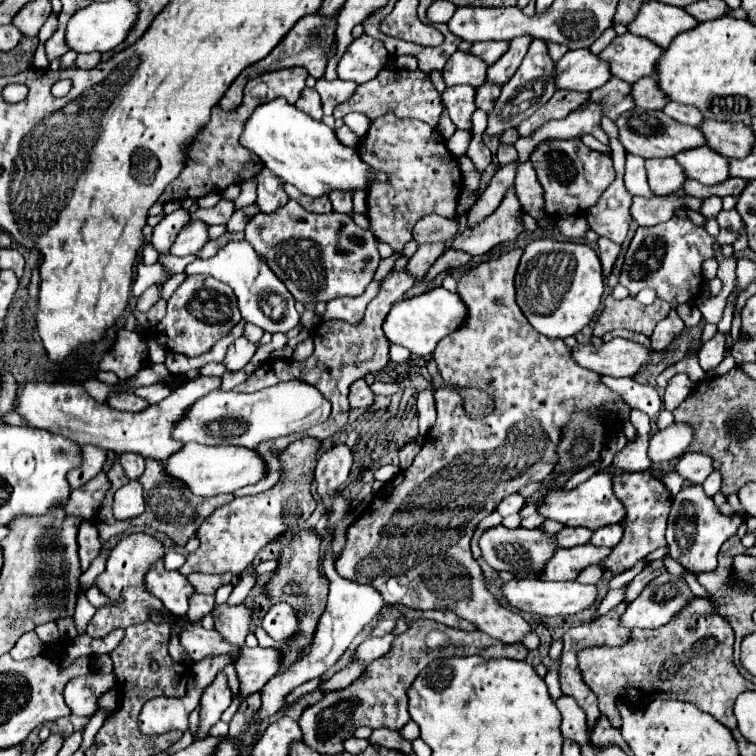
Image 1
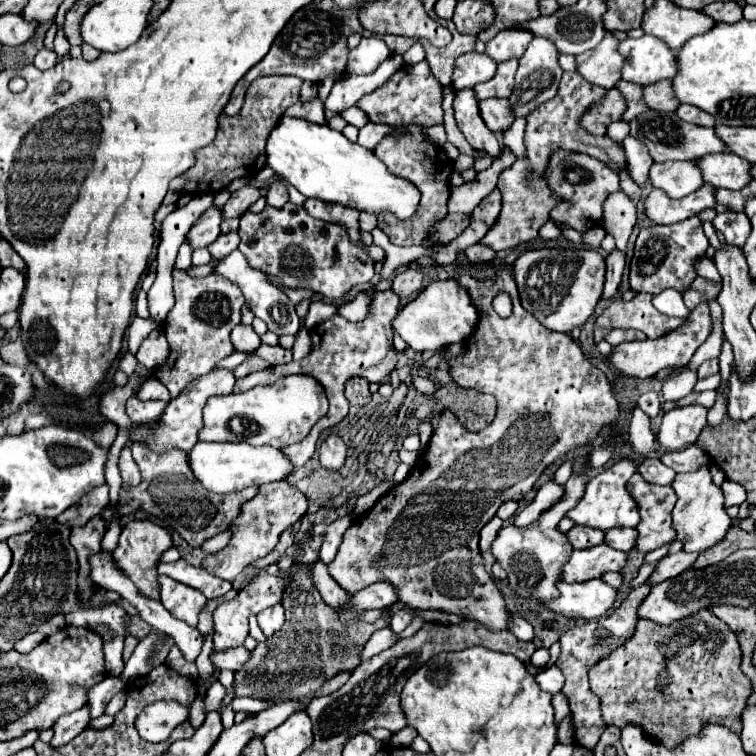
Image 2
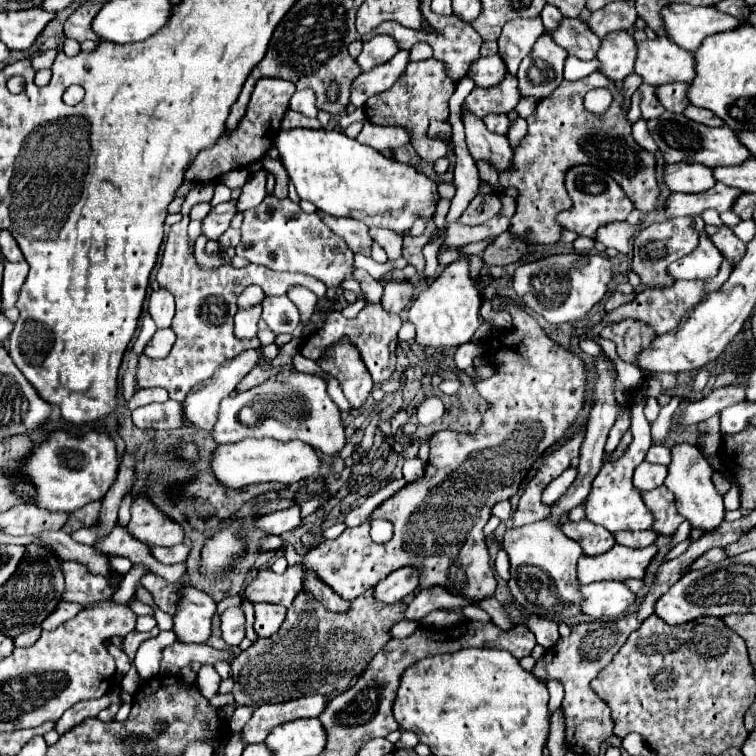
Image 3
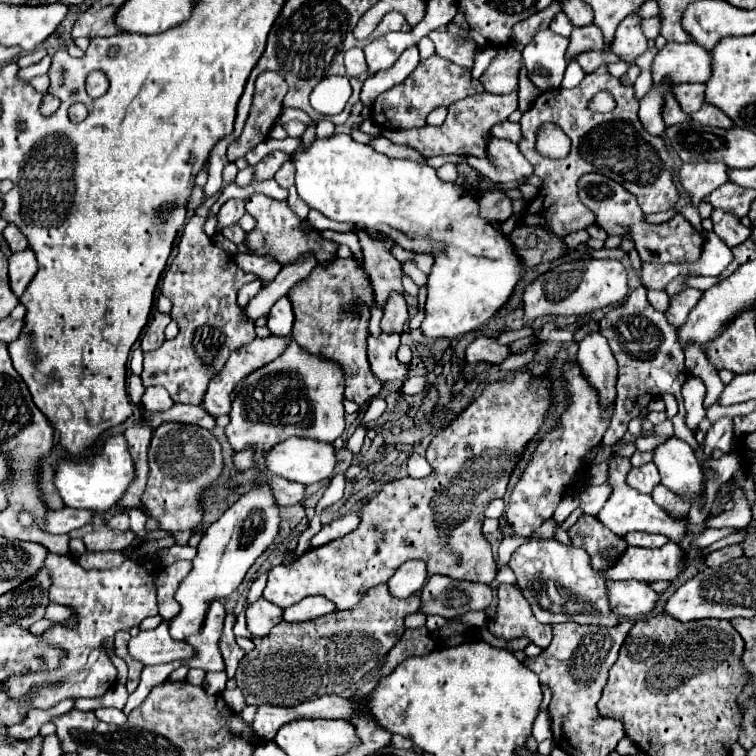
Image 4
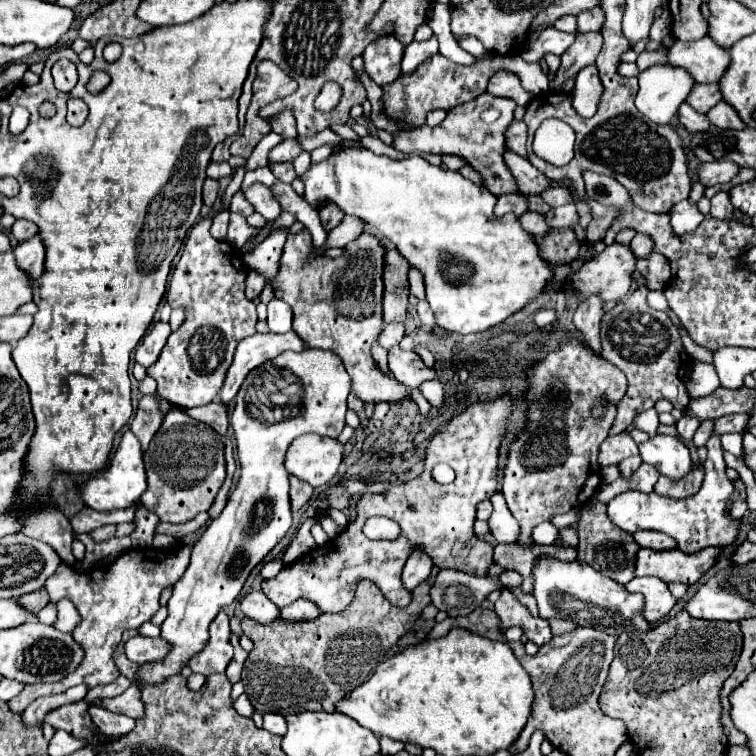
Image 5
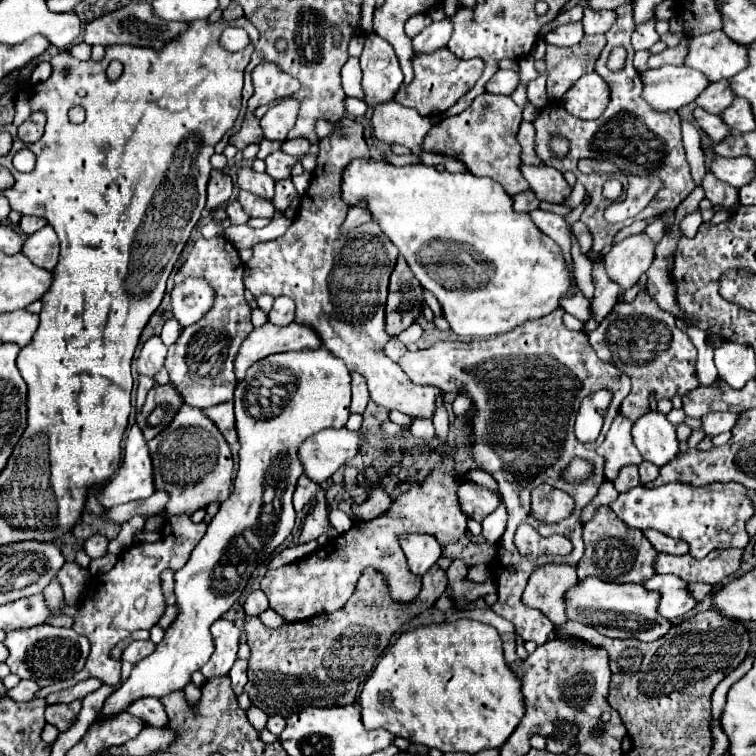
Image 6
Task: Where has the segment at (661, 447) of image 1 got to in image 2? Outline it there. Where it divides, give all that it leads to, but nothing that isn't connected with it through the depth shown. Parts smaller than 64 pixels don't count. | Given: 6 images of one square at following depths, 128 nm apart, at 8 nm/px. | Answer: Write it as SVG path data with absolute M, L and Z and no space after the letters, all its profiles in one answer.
M700 404L672 408L662 418L658 442L666 450L682 450L688 444L694 444L696 436L706 426L706 414L708 414L708 408Z

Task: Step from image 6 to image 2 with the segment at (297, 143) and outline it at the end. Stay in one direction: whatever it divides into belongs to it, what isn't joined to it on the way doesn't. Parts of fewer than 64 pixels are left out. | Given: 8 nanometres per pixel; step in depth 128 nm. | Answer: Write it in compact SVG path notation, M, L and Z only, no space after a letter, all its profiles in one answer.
M252 184L232 192L230 200L224 204L224 218L240 218L256 200L260 198L260 190Z

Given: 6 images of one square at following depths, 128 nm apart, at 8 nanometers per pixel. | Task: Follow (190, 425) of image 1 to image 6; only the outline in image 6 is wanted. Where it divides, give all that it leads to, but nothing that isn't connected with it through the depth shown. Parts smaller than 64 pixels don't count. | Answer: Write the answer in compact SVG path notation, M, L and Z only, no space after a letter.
M326 348L272 354L272 356L262 358L260 362L256 362L256 364L246 372L244 380L238 382L236 392L234 392L234 410L236 410L236 430L238 430L238 438L240 438L240 468L238 468L236 480L234 480L234 492L230 494L230 500L228 500L228 502L220 504L218 514L216 514L216 516L212 518L212 522L208 524L208 530L206 530L204 538L202 538L202 540L196 544L196 548L192 550L192 554L190 554L186 566L180 568L180 570L174 574L174 580L176 580L176 598L178 598L178 608L180 608L178 618L176 618L176 620L172 622L172 626L166 630L166 636L164 636L164 640L156 646L156 650L154 650L150 656L146 656L144 660L140 660L140 662L134 666L130 678L104 702L104 706L102 706L100 714L98 714L100 718L108 718L108 716L116 716L116 714L120 714L120 712L126 712L126 708L128 708L132 702L136 702L138 698L146 698L146 696L160 698L160 696L168 696L168 694L172 694L172 692L182 690L186 684L192 682L192 672L200 670L200 668L210 660L210 656L212 656L212 652L214 652L214 642L212 642L212 634L210 634L212 622L218 620L218 618L222 618L222 614L226 614L226 612L232 608L232 604L240 598L240 594L242 594L242 590L244 590L248 578L250 578L252 572L256 570L256 566L258 566L260 562L264 562L264 560L270 556L270 552L274 552L274 550L290 536L290 532L292 532L292 528L294 528L296 512L294 512L294 506L292 506L292 494L294 494L294 488L296 488L298 478L304 474L304 466L302 466L302 462L300 462L300 458L298 458L298 446L300 446L306 438L310 438L312 434L316 434L316 432L320 432L320 430L324 430L324 428L330 428L330 426L332 426L332 428L342 428L342 426L346 426L346 420L348 420L348 416L350 416L350 372L348 372L346 364L344 364L340 358L332 356L332 352L328 352Z

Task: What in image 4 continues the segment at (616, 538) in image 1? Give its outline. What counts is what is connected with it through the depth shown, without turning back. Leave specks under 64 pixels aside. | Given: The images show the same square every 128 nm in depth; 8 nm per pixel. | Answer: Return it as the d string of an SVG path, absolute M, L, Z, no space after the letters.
M630 532L624 536L624 540L630 546L644 546L644 548L660 548L668 542L666 536L660 534L648 534L648 532Z

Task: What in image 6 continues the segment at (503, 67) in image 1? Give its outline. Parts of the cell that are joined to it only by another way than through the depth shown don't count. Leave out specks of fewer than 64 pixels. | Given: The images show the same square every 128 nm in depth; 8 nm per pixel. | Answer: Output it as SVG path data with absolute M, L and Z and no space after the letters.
M484 92L482 96L474 98L472 106L466 108L464 112L434 124L432 132L428 132L428 136L424 138L424 150L460 160L474 176L488 176L504 184L504 190L510 196L516 196L530 188L520 172L522 148L516 138L520 122L522 122L522 108L516 106L516 102L510 96Z

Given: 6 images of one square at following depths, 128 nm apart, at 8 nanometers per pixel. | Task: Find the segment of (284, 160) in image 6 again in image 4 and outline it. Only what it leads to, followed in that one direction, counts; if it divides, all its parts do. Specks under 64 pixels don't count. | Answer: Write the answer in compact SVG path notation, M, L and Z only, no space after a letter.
M284 162L282 168L276 172L274 180L282 186L282 188L290 188L294 184L294 164L292 162Z

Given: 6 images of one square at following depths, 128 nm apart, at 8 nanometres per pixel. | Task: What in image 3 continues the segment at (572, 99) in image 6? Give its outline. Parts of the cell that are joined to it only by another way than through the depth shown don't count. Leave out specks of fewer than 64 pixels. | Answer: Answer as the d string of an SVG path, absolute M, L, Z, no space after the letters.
M562 20L560 28L552 34L556 44L566 48L572 56L580 60L594 60L600 50L600 40L596 34L588 32L584 20Z

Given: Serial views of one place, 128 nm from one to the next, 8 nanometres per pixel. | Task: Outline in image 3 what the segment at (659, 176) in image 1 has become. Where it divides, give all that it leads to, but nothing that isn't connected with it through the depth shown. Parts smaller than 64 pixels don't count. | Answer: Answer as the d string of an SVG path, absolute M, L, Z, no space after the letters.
M694 162L668 164L664 170L664 176L672 192L696 194L696 192L706 192L712 188L712 184L716 184L714 170Z

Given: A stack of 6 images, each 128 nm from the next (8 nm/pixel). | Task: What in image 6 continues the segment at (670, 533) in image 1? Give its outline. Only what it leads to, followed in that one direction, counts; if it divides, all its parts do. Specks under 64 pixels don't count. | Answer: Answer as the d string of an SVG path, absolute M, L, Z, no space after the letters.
M658 410L646 412L632 424L632 438L642 458L656 466L668 464L680 452L674 424Z

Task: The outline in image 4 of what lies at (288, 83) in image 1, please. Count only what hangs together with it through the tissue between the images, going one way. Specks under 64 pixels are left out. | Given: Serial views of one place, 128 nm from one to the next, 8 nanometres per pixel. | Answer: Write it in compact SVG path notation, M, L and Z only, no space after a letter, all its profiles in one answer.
M262 72L256 80L256 92L254 102L250 108L250 116L246 120L244 132L238 140L234 140L228 146L228 160L234 162L236 158L244 156L248 150L252 150L256 144L264 142L268 138L270 128L274 126L276 118L282 110L282 98L288 92L286 80L276 72Z

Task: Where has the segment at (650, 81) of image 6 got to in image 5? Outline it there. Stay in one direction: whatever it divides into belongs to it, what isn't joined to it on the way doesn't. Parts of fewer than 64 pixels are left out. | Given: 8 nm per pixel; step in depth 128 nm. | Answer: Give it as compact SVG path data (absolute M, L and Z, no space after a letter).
M650 66L640 72L636 108L656 124L668 124L696 86L690 72L678 66Z

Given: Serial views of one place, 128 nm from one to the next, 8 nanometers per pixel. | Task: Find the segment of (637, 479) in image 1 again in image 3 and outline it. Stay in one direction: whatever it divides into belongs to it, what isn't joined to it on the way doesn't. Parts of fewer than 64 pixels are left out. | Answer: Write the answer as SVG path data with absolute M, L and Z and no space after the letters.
M660 486L652 492L642 492L642 498L644 498L644 504L652 510L652 514L656 518L654 532L674 534L676 528L684 522L684 518L676 512L672 492L664 492L664 486Z

